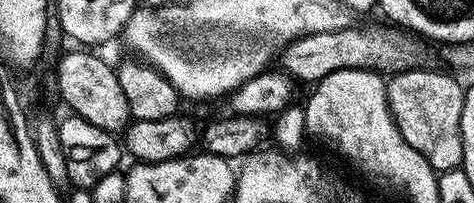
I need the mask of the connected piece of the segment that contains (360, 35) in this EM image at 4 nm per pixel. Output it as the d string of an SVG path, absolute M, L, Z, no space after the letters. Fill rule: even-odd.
M353 24L338 32L318 32L305 38L299 38L297 42L291 42L285 48L282 55L282 63L284 62L285 66L283 69L293 79L299 80L301 78L302 81L308 82L307 84L315 84L326 76L330 76L330 72L338 72L339 70L375 70L377 72L388 70L387 73L393 75L399 74L401 70L418 70L431 63L428 61L431 60L432 54L423 46L425 43L419 37L413 36L395 25L383 25L359 26L359 24Z

